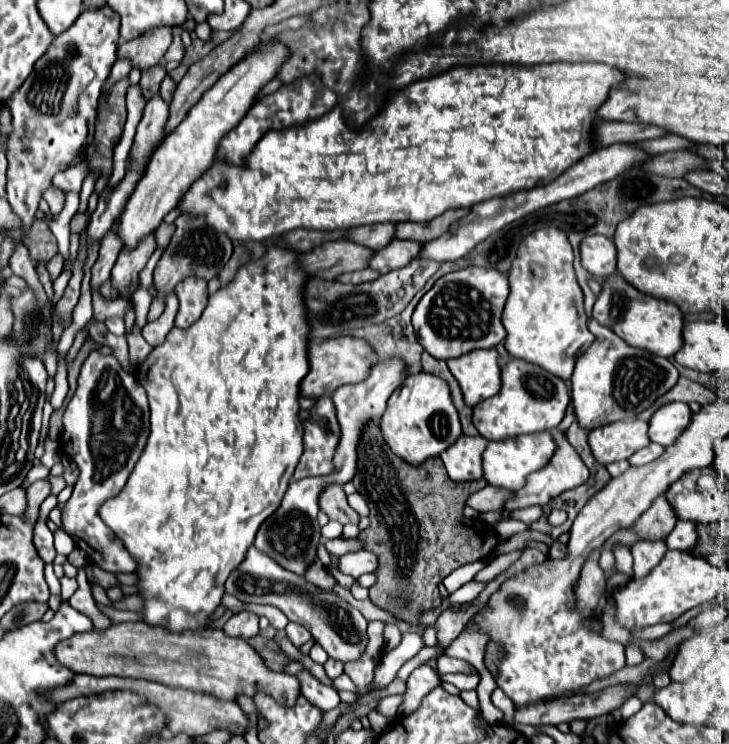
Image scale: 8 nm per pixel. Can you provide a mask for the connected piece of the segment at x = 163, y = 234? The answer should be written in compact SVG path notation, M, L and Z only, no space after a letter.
M162 222L162 224L156 228L156 240L158 240L158 246L168 246L172 234L174 234L174 224Z

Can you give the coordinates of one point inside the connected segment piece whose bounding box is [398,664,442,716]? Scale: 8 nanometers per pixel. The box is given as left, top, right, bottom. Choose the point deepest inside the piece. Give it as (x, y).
(423, 680)

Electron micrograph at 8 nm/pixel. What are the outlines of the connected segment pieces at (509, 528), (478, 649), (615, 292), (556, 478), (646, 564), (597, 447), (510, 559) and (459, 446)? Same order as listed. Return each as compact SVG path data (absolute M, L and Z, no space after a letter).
M506 520L506 522L500 522L500 524L496 526L496 532L498 532L498 536L500 536L502 540L506 540L506 538L518 534L518 532L524 532L526 528L528 528L528 526L526 526L524 522L520 522L520 520Z
M468 622L460 632L460 636L444 650L444 654L450 658L462 658L478 666L480 662L484 664L484 652L488 642L490 642L490 636L476 622Z
M612 274L604 280L602 292L598 294L592 310L592 318L598 320L602 326L614 330L626 344L648 350L658 356L672 358L682 346L680 330L684 328L684 320L680 308L668 300L652 298L650 294L640 292L618 274Z
M552 430L552 436L556 440L556 454L552 456L552 460L538 472L530 474L528 476L528 482L522 490L518 490L512 498L512 502L506 502L506 508L508 510L518 510L518 508L526 508L526 506L534 506L534 504L548 504L552 498L556 498L558 494L570 490L570 488L576 488L580 484L584 484L588 480L588 468L584 466L582 458L578 456L576 448L568 442L566 434L562 430Z
M640 540L632 546L632 556L634 556L634 578L646 576L668 550L665 541L648 542Z
M618 420L594 428L588 442L594 458L604 466L618 460L628 460L636 450L650 444L648 424L642 420Z
M522 550L510 552L510 554L506 554L506 556L496 556L496 558L490 562L490 566L486 566L486 568L488 568L488 578L494 578L496 574L500 574L500 570L506 570L510 564L514 564L514 562L520 558L520 554L522 554Z
M460 436L448 450L440 454L448 476L454 482L482 478L482 452L488 440L482 436Z

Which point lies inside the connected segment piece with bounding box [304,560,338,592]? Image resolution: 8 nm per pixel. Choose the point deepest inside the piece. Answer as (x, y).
(317, 574)

